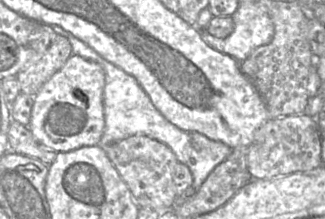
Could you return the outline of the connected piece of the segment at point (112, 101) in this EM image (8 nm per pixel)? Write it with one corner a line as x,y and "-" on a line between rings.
52,26
57,35
66,37
72,47
72,54
101,65
105,72
105,86
103,93
105,128
99,146
106,147
111,143
130,136
144,135
167,145
175,154
178,162
185,164
193,176
192,187
197,192
212,170
223,162
231,153
226,144
213,141
198,132
186,132
170,123
153,105
149,96
139,85
137,80
102,58
86,43
75,37
60,26

